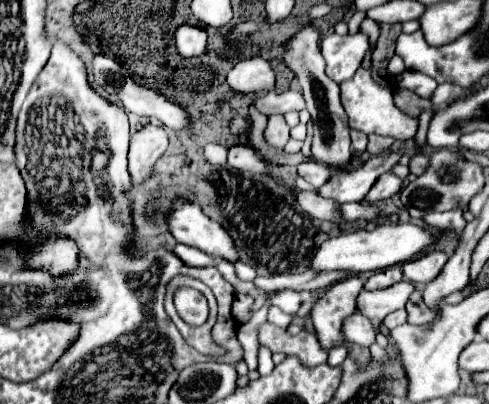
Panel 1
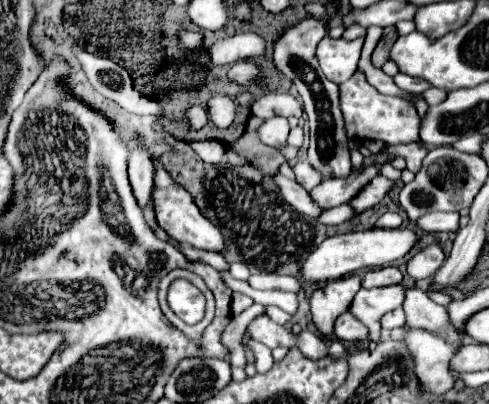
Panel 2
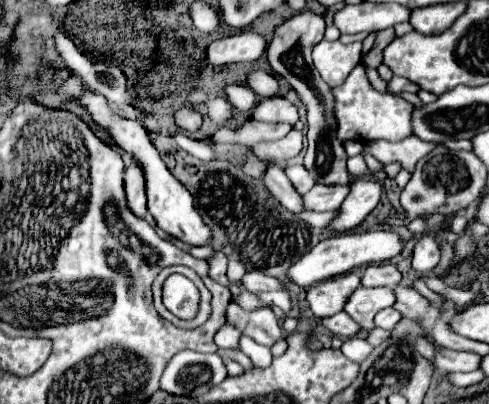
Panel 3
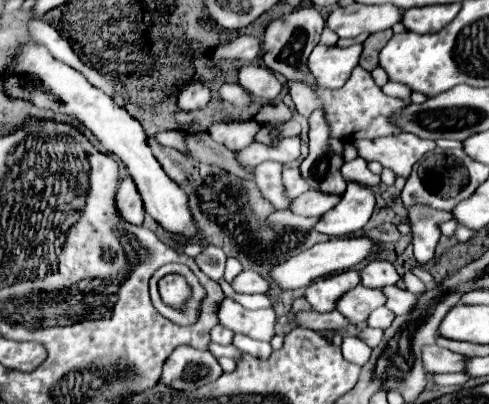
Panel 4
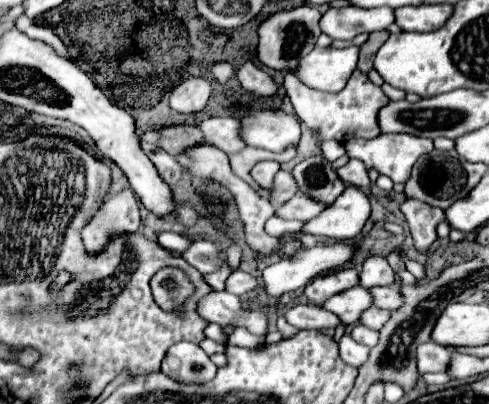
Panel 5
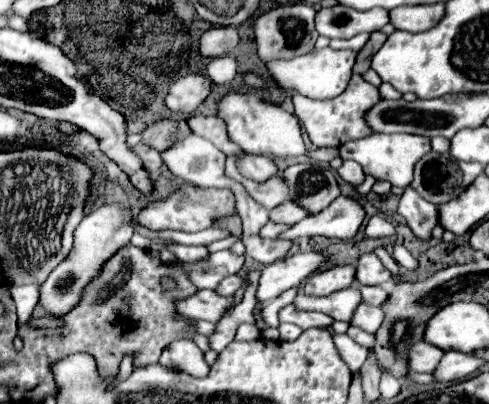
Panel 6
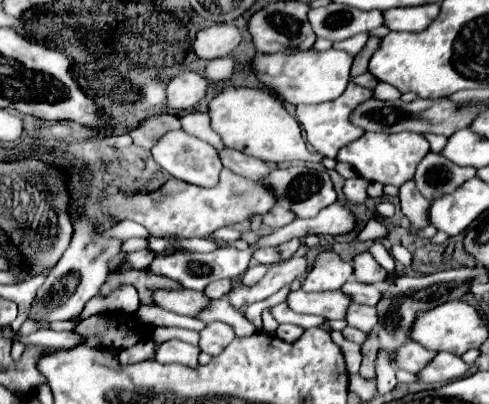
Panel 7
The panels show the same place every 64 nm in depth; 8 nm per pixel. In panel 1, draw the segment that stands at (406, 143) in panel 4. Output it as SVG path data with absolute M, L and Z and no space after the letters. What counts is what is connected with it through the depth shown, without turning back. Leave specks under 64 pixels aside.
M418 152L418 154L414 154L414 156L410 158L410 172L412 172L412 174L424 172L426 166L428 166L428 156L426 156L426 154Z

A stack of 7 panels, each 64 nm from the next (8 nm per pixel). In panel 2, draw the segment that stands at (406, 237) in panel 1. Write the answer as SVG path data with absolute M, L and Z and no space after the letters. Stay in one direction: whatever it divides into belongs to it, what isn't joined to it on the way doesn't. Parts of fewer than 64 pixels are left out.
M372 228L372 230L360 230L360 232L346 232L338 236L326 238L302 264L300 276L306 282L326 282L326 280L336 280L346 274L352 274L356 270L372 270L372 268L384 268L392 264L394 260L400 260L410 252L410 248L416 242L416 234L406 228Z

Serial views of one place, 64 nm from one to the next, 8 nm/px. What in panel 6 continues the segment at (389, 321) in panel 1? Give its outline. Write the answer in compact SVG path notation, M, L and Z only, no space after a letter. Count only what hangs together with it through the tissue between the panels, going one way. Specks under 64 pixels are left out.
M360 304L356 310L354 310L354 316L350 320L352 326L358 326L366 332L376 332L376 328L382 324L384 320L384 314L380 308L374 308L374 306L368 306L368 304Z

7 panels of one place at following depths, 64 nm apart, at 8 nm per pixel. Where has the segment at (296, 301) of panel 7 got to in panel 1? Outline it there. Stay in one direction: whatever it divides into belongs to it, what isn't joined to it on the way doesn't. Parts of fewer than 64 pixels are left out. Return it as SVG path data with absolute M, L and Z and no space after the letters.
M402 280L394 286L388 286L384 290L362 290L360 292L358 312L362 316L366 316L372 322L372 326L376 328L376 344L378 346L384 348L388 344L388 340L382 338L382 332L380 332L380 324L382 324L384 316L388 316L394 310L404 308L404 304L408 302L412 292L414 292L414 286L406 280Z

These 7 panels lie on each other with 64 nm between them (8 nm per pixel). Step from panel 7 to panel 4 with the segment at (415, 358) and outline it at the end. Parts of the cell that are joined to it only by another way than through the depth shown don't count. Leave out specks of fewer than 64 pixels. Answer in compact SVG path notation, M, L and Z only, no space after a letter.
M430 344L422 348L422 364L428 374L436 372L462 372L464 356L454 354L438 344Z

